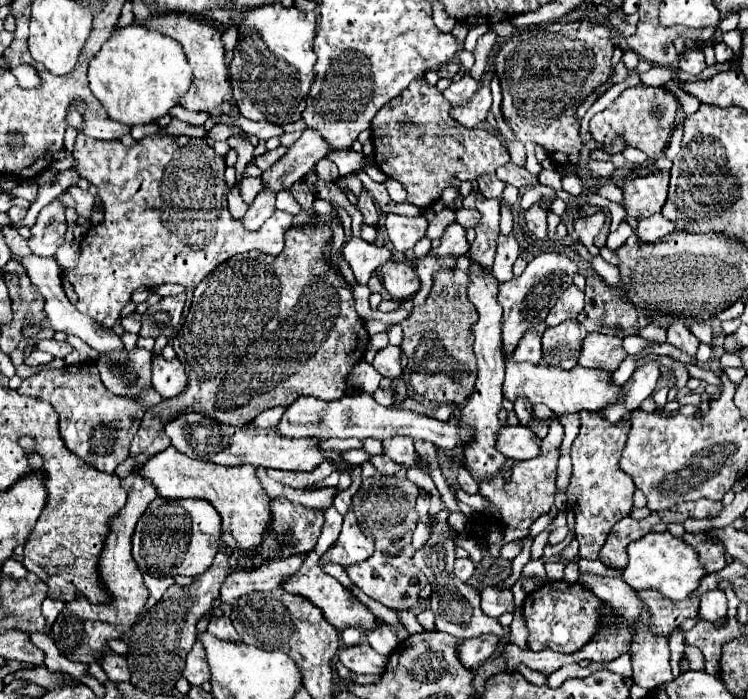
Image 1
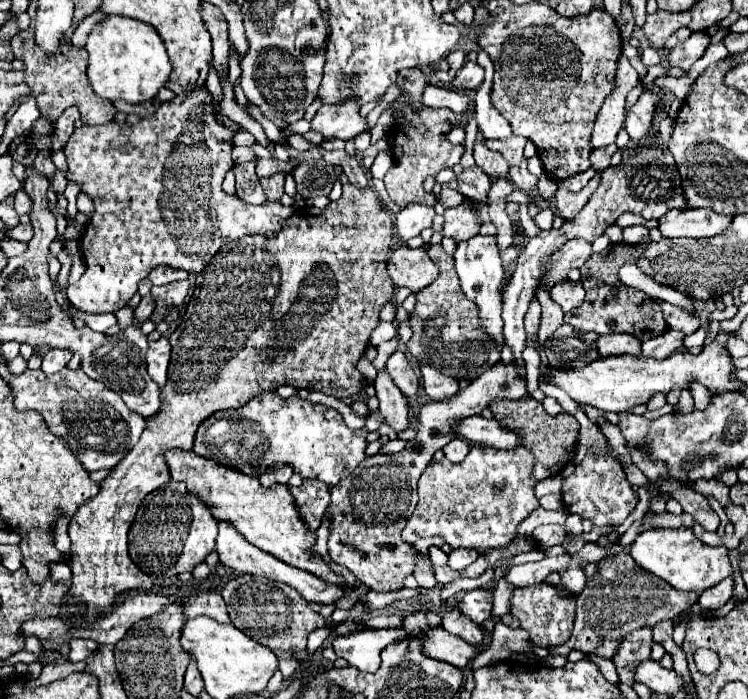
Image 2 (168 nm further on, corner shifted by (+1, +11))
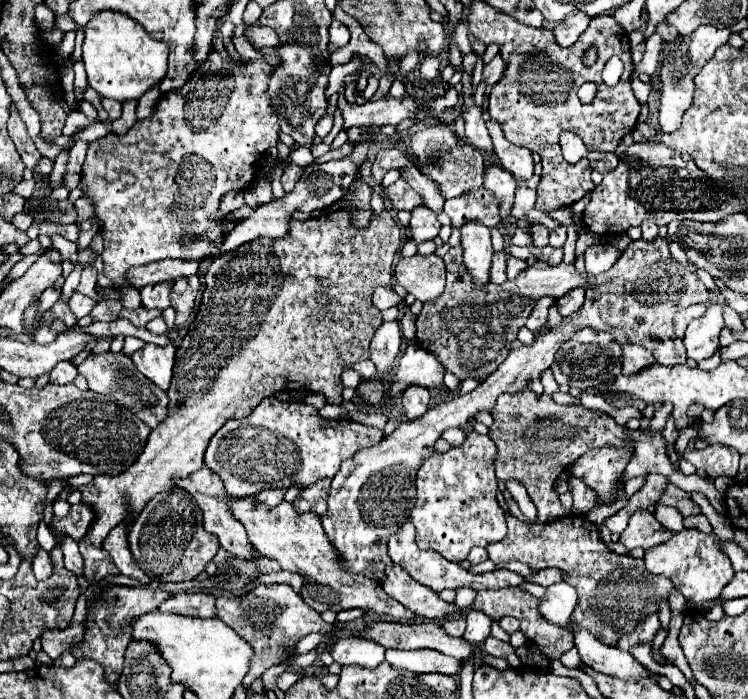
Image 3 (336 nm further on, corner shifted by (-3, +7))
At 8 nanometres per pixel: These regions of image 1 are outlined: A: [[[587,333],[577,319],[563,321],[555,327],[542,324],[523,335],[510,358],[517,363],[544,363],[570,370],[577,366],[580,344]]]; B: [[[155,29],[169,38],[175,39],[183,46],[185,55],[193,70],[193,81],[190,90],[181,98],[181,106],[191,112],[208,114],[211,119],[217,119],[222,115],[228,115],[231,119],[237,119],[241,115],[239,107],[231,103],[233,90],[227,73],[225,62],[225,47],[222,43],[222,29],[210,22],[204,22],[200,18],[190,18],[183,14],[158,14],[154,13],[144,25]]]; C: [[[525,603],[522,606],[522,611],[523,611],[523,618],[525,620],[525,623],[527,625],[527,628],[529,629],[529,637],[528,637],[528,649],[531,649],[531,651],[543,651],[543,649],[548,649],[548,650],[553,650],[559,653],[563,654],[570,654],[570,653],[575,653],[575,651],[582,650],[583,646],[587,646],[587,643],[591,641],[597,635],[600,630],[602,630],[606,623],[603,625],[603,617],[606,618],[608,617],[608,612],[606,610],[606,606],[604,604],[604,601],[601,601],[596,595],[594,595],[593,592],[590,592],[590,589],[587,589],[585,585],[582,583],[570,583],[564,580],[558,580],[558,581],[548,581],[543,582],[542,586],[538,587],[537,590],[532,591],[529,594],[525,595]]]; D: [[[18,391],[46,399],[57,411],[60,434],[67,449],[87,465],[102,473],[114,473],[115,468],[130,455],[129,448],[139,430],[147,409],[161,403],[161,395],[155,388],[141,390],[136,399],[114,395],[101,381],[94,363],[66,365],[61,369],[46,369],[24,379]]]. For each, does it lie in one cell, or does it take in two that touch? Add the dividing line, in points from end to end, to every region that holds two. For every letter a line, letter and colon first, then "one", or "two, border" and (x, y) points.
A: two, border (546, 327), (541, 335), (542, 362)
B: one
C: one
D: one

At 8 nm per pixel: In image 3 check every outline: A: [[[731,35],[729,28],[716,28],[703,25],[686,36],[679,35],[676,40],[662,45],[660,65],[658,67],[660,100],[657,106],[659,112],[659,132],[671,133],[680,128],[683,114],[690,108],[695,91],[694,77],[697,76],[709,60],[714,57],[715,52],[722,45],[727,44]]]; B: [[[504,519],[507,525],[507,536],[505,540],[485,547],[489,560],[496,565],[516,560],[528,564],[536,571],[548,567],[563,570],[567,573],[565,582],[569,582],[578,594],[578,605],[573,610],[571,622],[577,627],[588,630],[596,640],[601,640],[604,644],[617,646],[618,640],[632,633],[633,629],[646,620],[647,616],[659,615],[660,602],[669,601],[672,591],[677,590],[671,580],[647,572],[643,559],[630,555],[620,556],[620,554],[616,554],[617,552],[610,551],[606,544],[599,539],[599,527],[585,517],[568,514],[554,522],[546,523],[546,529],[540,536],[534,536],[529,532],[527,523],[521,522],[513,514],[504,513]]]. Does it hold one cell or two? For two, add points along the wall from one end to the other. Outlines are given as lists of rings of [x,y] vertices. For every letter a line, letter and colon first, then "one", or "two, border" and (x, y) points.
A: one
B: one

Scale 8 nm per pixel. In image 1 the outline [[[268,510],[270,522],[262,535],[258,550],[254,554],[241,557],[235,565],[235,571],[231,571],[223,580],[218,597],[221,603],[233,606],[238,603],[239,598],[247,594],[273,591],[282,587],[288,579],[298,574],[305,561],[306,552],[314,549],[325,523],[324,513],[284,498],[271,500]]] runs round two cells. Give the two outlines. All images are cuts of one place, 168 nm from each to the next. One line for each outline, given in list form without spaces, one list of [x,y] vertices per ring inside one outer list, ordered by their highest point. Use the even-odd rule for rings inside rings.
[[[275,498],[269,502],[270,522],[262,535],[261,544],[254,554],[241,557],[235,565],[235,570],[253,570],[271,561],[286,559],[290,555],[309,552],[314,549],[317,539],[321,535],[324,513],[303,505],[294,504],[284,498]]]
[[[306,552],[271,561],[253,570],[235,570],[227,575],[219,592],[221,603],[233,606],[239,598],[253,592],[273,591],[294,578],[305,561]]]

